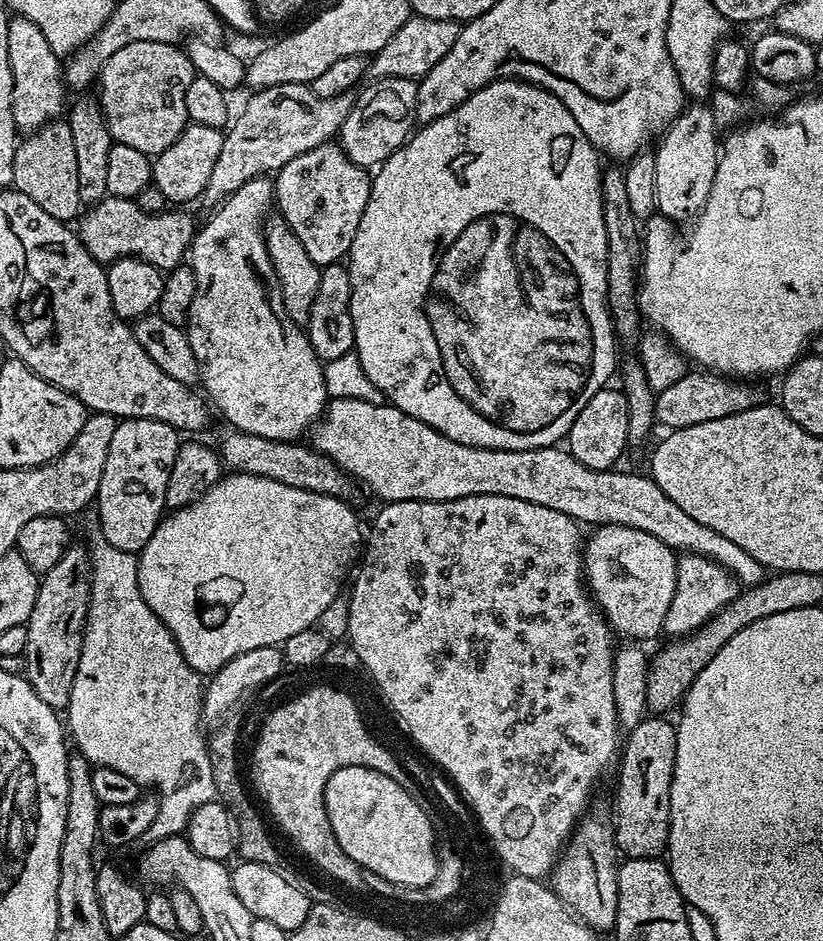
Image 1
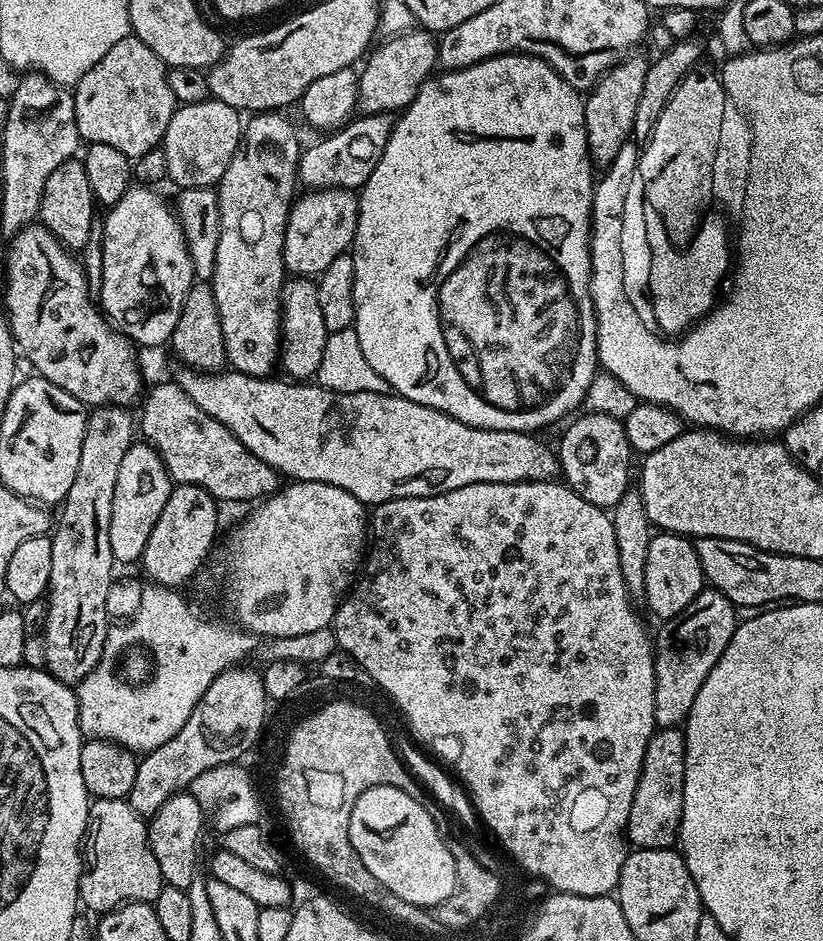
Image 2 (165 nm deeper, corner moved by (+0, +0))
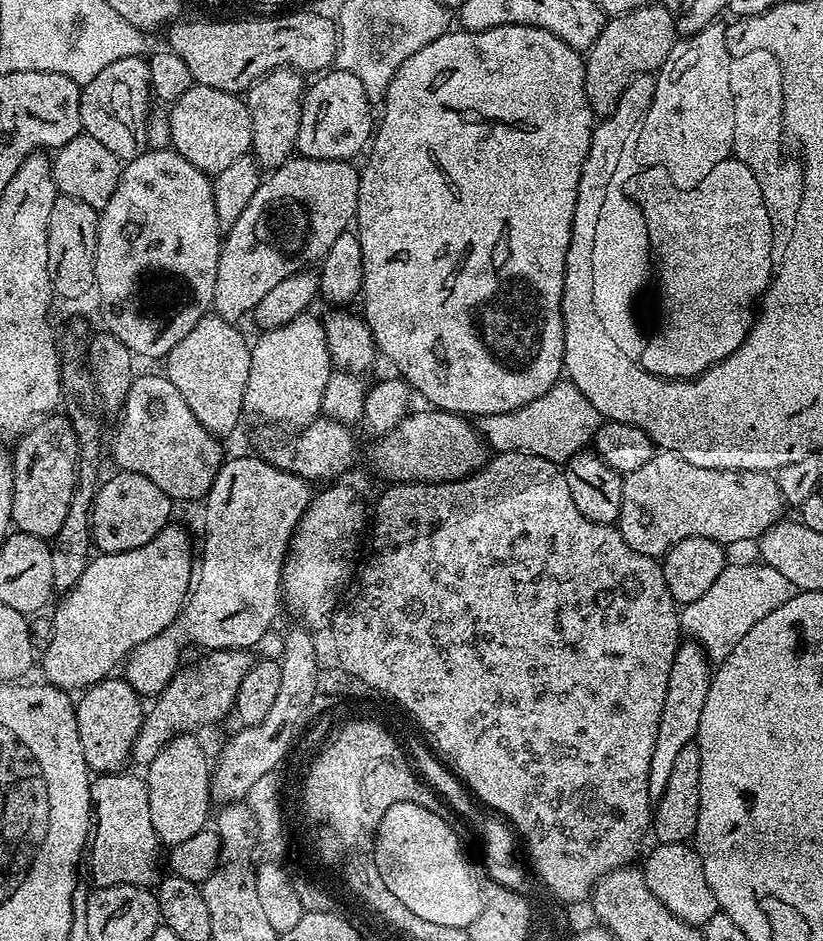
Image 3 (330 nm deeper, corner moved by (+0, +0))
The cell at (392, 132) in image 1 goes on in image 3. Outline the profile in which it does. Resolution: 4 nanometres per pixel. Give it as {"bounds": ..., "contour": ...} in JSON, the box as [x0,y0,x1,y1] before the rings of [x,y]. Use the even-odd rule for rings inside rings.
{"bounds":[212,154,360,322],"contour":[[[299,154],[293,155],[279,168],[269,171],[263,177],[258,186],[258,190],[254,190],[254,198],[250,198],[250,202],[246,206],[246,210],[242,210],[242,214],[238,218],[238,222],[234,222],[232,228],[227,229],[226,235],[222,240],[222,251],[218,258],[218,278],[214,282],[214,298],[212,299],[212,308],[215,315],[224,317],[225,320],[233,322],[239,321],[239,316],[251,313],[258,306],[258,302],[262,302],[263,296],[274,290],[274,286],[278,286],[278,282],[282,282],[286,278],[290,278],[295,272],[302,272],[311,269],[313,265],[324,259],[324,255],[330,250],[330,246],[334,246],[334,242],[338,239],[338,234],[349,231],[350,225],[356,218],[356,207],[358,206],[358,186],[360,185],[360,172],[357,165],[347,160],[315,160],[314,158],[306,158]]]}

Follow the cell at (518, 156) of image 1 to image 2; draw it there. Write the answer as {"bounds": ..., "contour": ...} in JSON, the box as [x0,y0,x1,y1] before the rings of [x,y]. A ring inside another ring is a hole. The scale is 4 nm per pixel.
{"bounds":[350,52,598,434],"contour":[[[507,52],[505,56],[495,56],[478,62],[474,66],[444,70],[439,74],[429,76],[424,85],[416,91],[416,96],[408,103],[408,107],[399,113],[398,119],[392,125],[392,133],[386,142],[386,150],[382,150],[382,158],[378,158],[370,178],[366,178],[363,188],[359,189],[358,226],[350,249],[356,283],[354,286],[354,302],[356,303],[354,327],[358,334],[358,346],[362,346],[362,354],[366,354],[366,362],[370,362],[370,366],[374,366],[374,371],[382,374],[382,378],[386,378],[389,389],[395,395],[405,396],[410,402],[418,402],[422,406],[430,406],[442,414],[450,414],[450,418],[458,418],[458,422],[466,422],[466,426],[474,426],[482,430],[514,430],[536,434],[539,433],[539,428],[544,428],[547,424],[562,419],[563,416],[571,417],[577,411],[575,408],[579,409],[583,405],[584,396],[590,390],[590,382],[596,377],[598,371],[596,307],[592,301],[592,193],[594,191],[592,172],[594,173],[594,165],[588,154],[584,96],[577,88],[570,86],[570,82],[566,82],[566,78],[562,78],[542,58],[527,56],[524,52]]]}

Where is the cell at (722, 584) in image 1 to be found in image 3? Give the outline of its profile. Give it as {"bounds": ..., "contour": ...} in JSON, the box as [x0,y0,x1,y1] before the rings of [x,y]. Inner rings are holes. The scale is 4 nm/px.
{"bounds":[648,643,713,802],"contour":[[[681,643],[680,649],[674,654],[674,666],[670,670],[670,682],[666,686],[666,702],[662,706],[662,722],[658,722],[658,738],[654,738],[654,754],[650,754],[648,793],[654,802],[659,800],[666,790],[666,782],[670,782],[670,773],[674,770],[678,754],[687,744],[695,741],[713,671],[713,665],[703,646],[698,643]]]}

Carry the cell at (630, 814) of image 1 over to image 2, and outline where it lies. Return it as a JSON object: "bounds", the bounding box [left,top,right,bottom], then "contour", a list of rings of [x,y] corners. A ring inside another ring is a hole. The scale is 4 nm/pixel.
{"bounds":[626,730,686,849],"contour":[[[657,730],[646,746],[642,774],[634,794],[626,839],[633,849],[670,848],[677,843],[682,822],[682,786],[686,778],[686,738],[680,730]]]}

